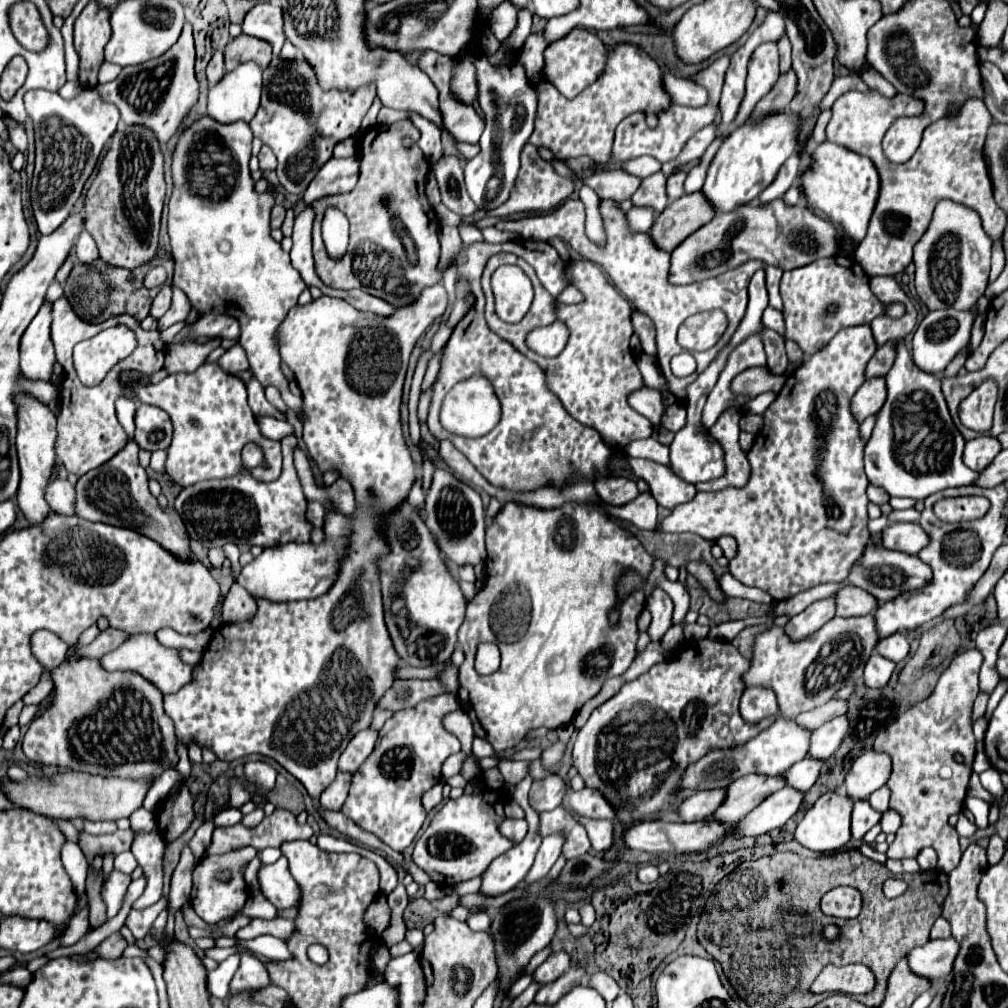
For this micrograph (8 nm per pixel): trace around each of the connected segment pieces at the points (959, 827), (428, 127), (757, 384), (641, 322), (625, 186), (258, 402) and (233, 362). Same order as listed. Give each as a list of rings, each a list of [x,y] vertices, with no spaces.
[[[958,814],[958,824],[956,824],[956,832],[960,836],[972,836],[976,832],[976,824],[972,824],[964,814]]]
[[[408,112],[410,122],[422,132],[422,138],[418,142],[418,146],[422,148],[422,152],[426,154],[426,158],[430,162],[436,162],[442,156],[442,144],[440,144],[440,126],[424,116],[418,116],[416,112]]]
[[[748,368],[744,372],[740,372],[734,382],[732,382],[732,390],[740,396],[748,396],[748,398],[756,398],[762,392],[774,392],[778,394],[780,388],[784,386],[787,377],[785,375],[776,375],[770,372],[770,368]]]
[[[634,312],[632,314],[632,324],[634,324],[634,334],[642,342],[644,352],[654,356],[656,354],[656,346],[654,346],[654,324],[652,324],[652,320],[646,314],[642,314],[642,312]]]
[[[623,170],[597,172],[582,177],[583,184],[594,189],[600,199],[614,199],[622,202],[634,194],[641,179]]]
[[[256,378],[252,382],[248,382],[246,388],[248,388],[248,404],[250,404],[250,408],[252,408],[252,412],[256,416],[266,414],[266,416],[274,416],[274,418],[282,418],[284,420],[284,416],[278,410],[274,410],[274,406],[270,406],[266,402],[266,398],[264,398],[264,386]]]
[[[240,344],[232,346],[230,350],[226,350],[222,354],[222,358],[216,362],[224,372],[230,372],[230,374],[236,374],[236,372],[242,372],[242,370],[248,370],[248,360],[246,360],[246,352],[242,350]]]

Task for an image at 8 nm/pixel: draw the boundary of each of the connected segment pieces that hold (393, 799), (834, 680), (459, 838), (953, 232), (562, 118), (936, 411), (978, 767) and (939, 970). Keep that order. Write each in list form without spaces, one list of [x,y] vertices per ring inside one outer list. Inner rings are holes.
[[[442,694],[388,718],[378,732],[372,754],[352,776],[342,814],[350,816],[364,830],[374,832],[392,850],[404,852],[426,820],[426,810],[420,804],[422,794],[440,782],[444,760],[460,752],[458,738],[442,726],[442,716],[459,706],[457,695]]]
[[[872,614],[858,618],[834,616],[816,634],[802,640],[792,640],[782,634],[780,626],[770,626],[754,638],[750,668],[742,676],[742,682],[746,688],[760,686],[774,690],[780,708],[778,716],[794,720],[798,714],[814,710],[834,698],[842,686],[858,680],[876,642]]]
[[[484,790],[476,796],[460,796],[456,800],[450,798],[434,814],[430,826],[418,838],[412,854],[414,862],[430,876],[430,880],[442,886],[452,886],[454,882],[480,876],[490,860],[498,858],[514,846],[514,842],[502,838],[496,830],[498,822],[504,818],[506,800],[508,796],[504,790]]]
[[[940,200],[926,234],[914,246],[916,292],[928,310],[956,308],[968,310],[984,294],[990,274],[990,236],[986,234],[980,216],[952,200]],[[954,276],[958,288],[954,288]]]
[[[620,42],[612,46],[606,54],[606,66],[602,76],[584,88],[576,98],[566,100],[554,84],[542,80],[538,88],[538,114],[536,126],[530,136],[530,144],[536,148],[552,150],[556,160],[572,160],[580,156],[590,156],[598,164],[610,158],[612,140],[616,126],[634,112],[646,112],[650,126],[656,126],[658,110],[670,106],[670,98],[662,88],[662,70],[646,54],[644,48],[630,42]]]
[[[900,342],[898,356],[886,374],[888,398],[876,414],[876,426],[864,448],[864,470],[872,486],[884,488],[890,496],[924,500],[950,486],[972,484],[978,472],[962,462],[964,438],[956,430],[942,396],[938,376],[930,376],[912,362],[910,352]]]
[[[978,742],[976,745],[976,753],[974,757],[974,772],[982,772],[982,770],[986,770],[990,764],[988,764],[988,760],[986,760],[986,756],[984,756],[984,745],[983,743]]]
[[[950,936],[946,940],[930,940],[926,946],[914,948],[908,954],[910,970],[930,980],[940,980],[952,970],[952,962],[960,952],[960,944]]]

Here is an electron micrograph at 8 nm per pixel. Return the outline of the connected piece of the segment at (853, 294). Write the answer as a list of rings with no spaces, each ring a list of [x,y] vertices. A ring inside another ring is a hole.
[[[850,256],[822,258],[812,264],[786,270],[780,280],[780,296],[784,302],[784,324],[786,340],[794,340],[806,356],[820,350],[840,328],[870,324],[876,316],[888,314],[900,318],[904,314],[902,304],[882,304],[868,286],[868,274]],[[830,308],[834,308],[830,312]]]

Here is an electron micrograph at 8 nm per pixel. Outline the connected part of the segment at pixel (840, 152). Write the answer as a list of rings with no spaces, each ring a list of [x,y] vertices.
[[[822,142],[812,150],[810,164],[798,174],[798,180],[808,206],[838,224],[846,238],[858,244],[866,236],[868,220],[878,196],[878,172],[868,158],[854,154],[844,146]]]

